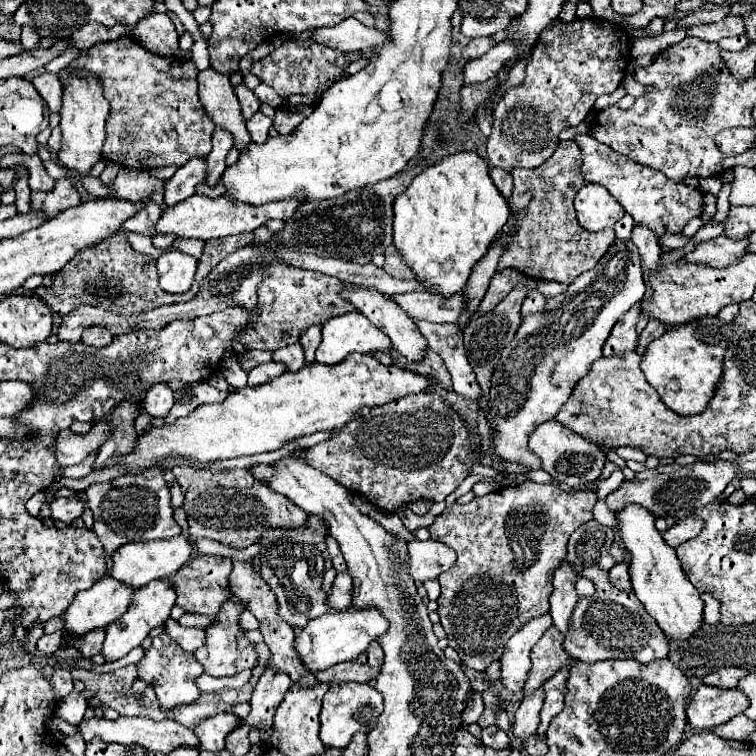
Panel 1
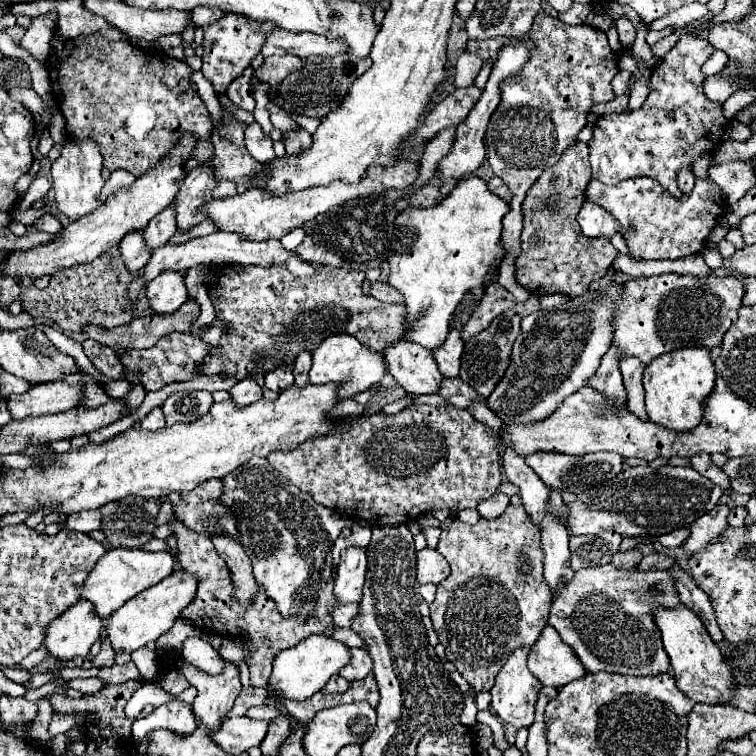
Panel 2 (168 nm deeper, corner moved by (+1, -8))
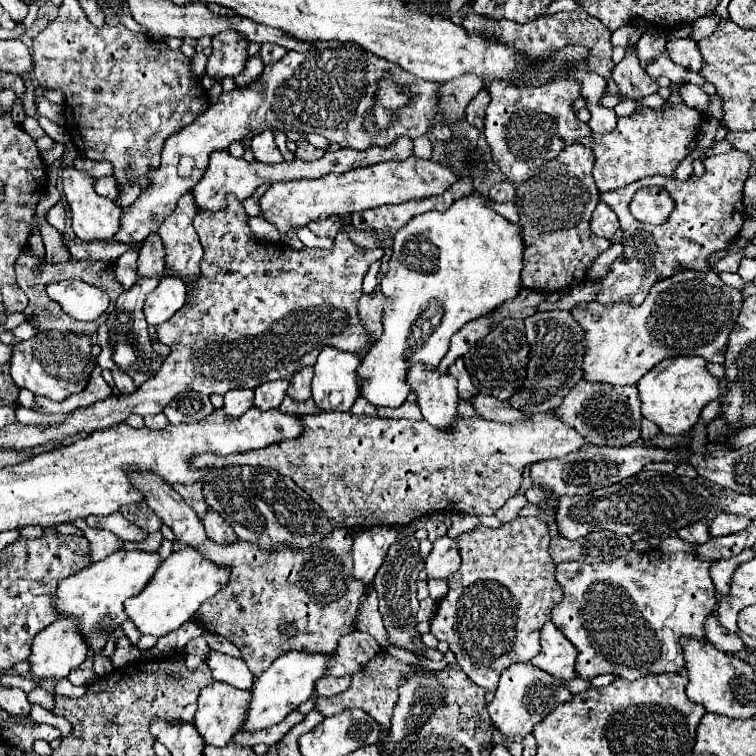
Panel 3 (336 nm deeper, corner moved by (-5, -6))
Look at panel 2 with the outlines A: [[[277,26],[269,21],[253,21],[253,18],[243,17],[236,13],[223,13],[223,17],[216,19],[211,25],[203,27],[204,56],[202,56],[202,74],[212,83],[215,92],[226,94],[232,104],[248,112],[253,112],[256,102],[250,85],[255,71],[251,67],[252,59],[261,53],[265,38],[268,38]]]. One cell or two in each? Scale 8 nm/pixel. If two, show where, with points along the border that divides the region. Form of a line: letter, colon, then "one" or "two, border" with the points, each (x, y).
A: two, border (250, 67), (248, 66), (244, 69), (227, 86), (225, 93)

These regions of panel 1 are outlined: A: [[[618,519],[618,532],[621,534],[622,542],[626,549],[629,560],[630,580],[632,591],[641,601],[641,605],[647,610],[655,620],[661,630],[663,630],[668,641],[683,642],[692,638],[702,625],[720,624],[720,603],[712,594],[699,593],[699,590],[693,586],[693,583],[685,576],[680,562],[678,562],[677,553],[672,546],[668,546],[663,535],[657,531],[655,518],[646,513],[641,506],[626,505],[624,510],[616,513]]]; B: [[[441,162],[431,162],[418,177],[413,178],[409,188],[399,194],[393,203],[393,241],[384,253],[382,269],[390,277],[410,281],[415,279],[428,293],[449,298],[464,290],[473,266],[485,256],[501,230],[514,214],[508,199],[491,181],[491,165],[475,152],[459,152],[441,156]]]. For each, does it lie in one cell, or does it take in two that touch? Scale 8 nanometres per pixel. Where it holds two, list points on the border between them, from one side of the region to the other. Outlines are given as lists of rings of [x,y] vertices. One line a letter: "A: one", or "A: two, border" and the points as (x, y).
A: two, border (701, 593), (702, 609), (704, 624)
B: two, border (394, 245), (401, 256), (401, 260), (411, 270), (414, 278)

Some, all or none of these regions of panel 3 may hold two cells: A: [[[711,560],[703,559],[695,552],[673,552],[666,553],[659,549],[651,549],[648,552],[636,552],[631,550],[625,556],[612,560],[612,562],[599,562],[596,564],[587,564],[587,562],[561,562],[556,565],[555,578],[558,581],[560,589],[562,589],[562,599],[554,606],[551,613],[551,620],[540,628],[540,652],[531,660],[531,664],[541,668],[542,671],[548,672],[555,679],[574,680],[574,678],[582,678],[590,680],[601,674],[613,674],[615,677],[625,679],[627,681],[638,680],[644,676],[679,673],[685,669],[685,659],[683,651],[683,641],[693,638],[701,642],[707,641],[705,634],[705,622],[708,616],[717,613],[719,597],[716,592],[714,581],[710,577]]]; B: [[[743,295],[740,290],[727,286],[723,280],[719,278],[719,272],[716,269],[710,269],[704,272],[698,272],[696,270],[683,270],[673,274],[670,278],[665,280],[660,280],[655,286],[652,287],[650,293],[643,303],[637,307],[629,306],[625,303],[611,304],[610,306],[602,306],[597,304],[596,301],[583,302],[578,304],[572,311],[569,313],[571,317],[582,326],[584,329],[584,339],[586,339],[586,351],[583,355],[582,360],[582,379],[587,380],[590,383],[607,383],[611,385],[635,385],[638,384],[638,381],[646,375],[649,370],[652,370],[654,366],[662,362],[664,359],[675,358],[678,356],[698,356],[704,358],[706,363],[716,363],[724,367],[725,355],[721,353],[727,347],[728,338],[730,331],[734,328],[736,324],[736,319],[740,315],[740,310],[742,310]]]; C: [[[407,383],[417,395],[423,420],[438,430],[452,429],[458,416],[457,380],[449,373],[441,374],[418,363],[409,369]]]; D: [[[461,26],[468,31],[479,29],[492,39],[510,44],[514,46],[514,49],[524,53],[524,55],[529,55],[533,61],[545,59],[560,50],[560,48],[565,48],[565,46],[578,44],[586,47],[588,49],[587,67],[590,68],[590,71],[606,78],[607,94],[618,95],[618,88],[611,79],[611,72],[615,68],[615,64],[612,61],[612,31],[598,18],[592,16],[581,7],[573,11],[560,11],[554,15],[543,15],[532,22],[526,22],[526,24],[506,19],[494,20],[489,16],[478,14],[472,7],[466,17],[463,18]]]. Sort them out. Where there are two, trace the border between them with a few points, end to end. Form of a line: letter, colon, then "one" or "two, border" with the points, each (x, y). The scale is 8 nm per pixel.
A: two, border (551, 620), (576, 650), (574, 668), (577, 676)
B: one
C: one
D: one

